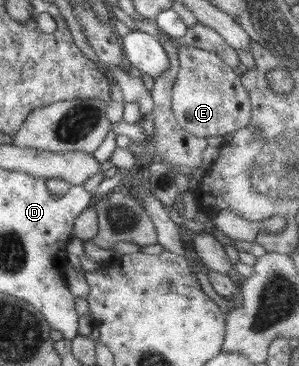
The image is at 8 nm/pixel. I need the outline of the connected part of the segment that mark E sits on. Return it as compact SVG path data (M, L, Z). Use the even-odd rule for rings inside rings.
M177 45L178 75L172 88L172 111L178 125L199 138L226 135L246 127L251 120L250 94L241 79L221 57L214 52Z

